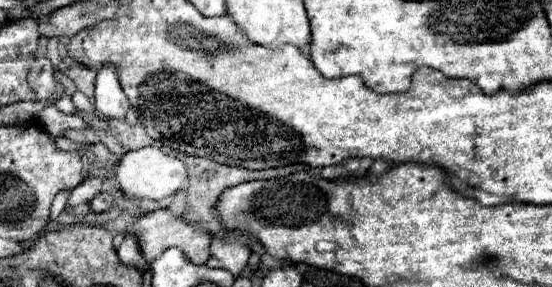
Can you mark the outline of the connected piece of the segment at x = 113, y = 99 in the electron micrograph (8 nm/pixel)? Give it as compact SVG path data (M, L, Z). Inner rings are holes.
M104 67L96 77L96 93L94 93L96 113L106 119L124 119L130 109L130 101L120 89L120 81L112 67Z

